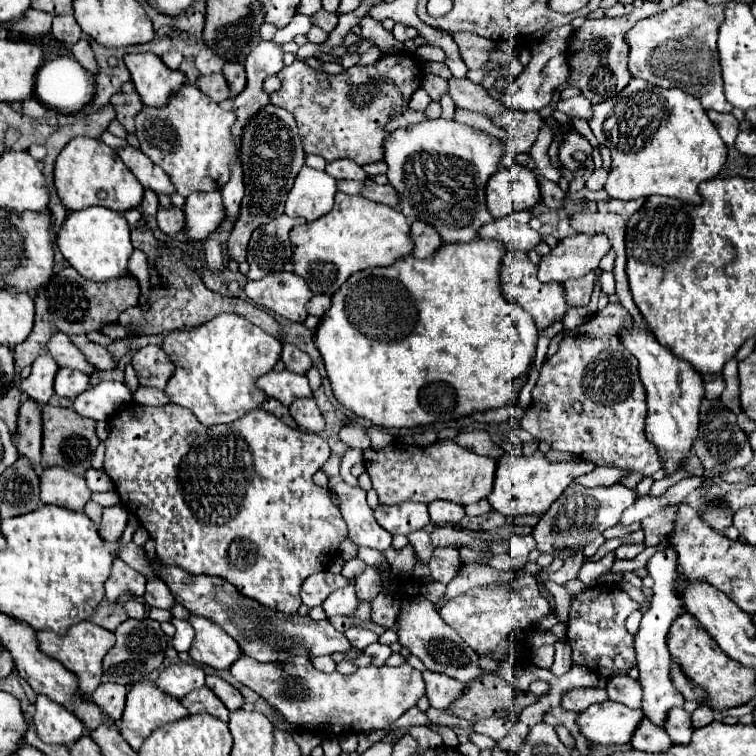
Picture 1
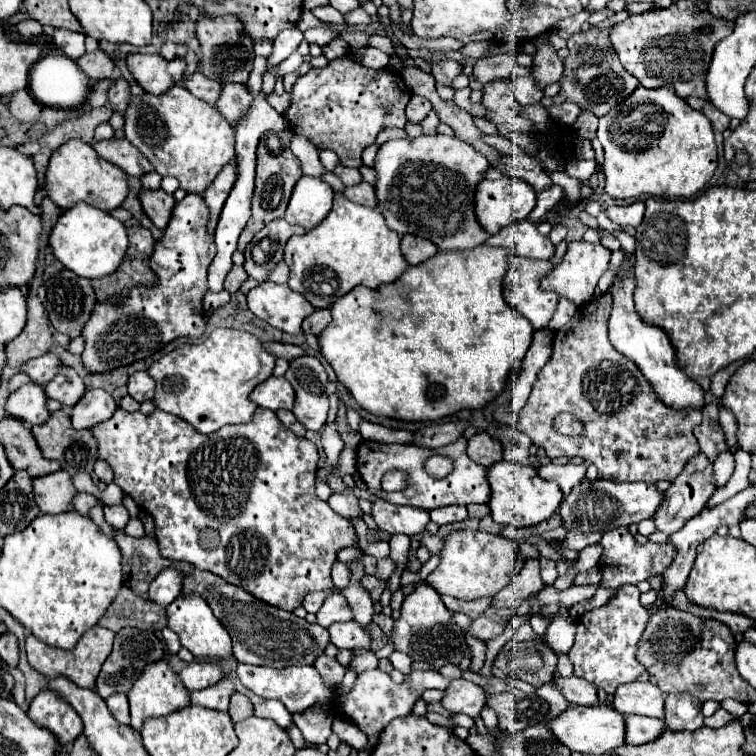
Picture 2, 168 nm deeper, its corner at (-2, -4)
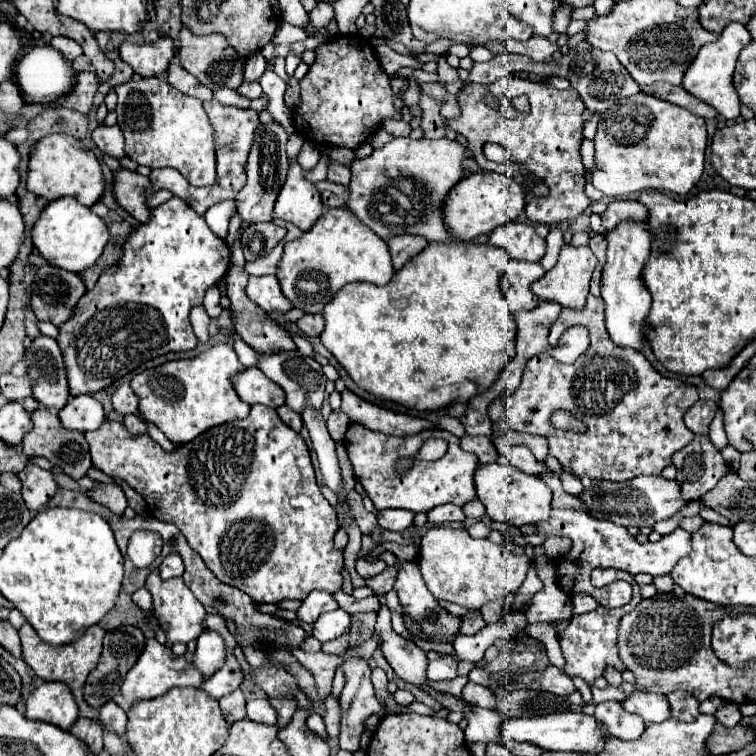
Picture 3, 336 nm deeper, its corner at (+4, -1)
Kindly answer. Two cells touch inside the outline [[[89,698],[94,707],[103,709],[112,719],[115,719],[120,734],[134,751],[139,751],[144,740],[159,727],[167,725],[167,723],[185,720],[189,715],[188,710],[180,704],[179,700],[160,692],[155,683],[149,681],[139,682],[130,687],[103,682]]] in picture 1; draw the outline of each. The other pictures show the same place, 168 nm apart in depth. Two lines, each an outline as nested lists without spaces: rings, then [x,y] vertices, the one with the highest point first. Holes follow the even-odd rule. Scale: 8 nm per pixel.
[[[143,681],[129,687],[124,712],[122,718],[117,721],[117,726],[128,745],[134,751],[139,751],[144,740],[150,737],[156,729],[167,723],[185,720],[188,715],[188,710],[180,704],[179,700],[160,692],[155,683]]]
[[[103,682],[92,692],[89,698],[91,698],[94,707],[103,709],[117,722],[122,718],[128,690],[129,687],[124,685]]]

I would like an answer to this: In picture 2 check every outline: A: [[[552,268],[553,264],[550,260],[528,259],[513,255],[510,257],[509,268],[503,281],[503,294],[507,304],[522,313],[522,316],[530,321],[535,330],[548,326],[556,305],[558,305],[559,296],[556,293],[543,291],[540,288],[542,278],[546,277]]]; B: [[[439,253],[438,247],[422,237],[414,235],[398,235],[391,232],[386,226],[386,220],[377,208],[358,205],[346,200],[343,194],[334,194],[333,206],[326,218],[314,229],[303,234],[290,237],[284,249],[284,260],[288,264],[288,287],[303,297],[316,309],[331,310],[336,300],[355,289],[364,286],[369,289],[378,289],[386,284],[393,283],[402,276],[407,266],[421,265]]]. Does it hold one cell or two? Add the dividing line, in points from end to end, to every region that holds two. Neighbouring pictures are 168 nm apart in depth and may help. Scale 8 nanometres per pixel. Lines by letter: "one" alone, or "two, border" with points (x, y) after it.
A: one
B: two, border (401, 236), (400, 252), (407, 265)

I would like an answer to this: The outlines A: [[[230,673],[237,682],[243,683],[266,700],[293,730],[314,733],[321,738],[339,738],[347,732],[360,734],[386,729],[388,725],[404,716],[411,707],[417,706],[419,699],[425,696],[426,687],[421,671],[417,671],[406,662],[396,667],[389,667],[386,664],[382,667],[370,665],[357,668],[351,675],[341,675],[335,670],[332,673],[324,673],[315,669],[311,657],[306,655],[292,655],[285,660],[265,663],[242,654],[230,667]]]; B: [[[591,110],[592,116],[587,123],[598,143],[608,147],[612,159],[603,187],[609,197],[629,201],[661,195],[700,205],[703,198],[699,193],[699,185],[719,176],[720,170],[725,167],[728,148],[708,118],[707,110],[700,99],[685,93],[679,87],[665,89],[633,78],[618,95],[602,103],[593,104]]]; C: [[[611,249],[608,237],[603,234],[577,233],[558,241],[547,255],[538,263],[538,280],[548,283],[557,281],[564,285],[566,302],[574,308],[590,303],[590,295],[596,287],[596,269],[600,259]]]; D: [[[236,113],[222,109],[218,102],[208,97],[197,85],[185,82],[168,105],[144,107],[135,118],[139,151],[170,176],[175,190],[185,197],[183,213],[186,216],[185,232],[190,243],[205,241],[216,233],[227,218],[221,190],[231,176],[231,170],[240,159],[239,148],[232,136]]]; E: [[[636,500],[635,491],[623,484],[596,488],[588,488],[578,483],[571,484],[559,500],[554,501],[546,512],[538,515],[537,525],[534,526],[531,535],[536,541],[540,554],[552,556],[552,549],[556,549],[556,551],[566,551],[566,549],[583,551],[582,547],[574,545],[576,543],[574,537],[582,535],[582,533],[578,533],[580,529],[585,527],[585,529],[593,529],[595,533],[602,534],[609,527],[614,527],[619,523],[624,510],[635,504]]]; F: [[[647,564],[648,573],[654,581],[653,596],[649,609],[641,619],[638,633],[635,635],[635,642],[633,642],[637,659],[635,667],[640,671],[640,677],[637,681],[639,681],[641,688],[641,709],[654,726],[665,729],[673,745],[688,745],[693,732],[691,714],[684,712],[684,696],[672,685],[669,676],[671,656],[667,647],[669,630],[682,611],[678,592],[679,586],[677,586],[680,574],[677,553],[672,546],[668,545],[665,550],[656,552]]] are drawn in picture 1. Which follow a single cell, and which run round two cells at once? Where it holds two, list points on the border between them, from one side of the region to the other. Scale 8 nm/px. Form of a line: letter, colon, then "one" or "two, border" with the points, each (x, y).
A: one
B: one
C: two, border (595, 270), (590, 270), (576, 278), (571, 277), (563, 284)
D: two, border (220, 191), (195, 191), (186, 198)
E: one
F: two, border (682, 707), (674, 706), (667, 713), (663, 727)

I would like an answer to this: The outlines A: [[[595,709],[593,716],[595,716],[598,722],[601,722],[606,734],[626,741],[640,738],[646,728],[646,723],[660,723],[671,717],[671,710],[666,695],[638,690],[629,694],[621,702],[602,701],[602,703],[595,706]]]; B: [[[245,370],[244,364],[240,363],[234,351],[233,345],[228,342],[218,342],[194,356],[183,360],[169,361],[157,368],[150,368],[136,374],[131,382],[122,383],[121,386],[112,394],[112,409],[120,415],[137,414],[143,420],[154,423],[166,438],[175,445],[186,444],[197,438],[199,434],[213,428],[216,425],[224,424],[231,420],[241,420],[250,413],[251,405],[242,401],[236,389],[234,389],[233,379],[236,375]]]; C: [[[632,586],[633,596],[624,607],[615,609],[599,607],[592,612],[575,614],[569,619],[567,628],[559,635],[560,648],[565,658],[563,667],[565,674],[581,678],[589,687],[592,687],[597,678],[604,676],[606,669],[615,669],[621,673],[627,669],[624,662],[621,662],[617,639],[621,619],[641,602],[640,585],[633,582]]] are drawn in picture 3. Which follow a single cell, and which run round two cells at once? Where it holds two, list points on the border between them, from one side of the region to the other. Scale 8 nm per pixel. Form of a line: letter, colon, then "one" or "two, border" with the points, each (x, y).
A: two, border (621, 702), (620, 704), (625, 709), (636, 713), (645, 723)
B: two, border (129, 382), (138, 399), (139, 412)
C: one

